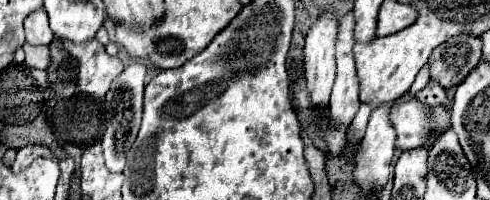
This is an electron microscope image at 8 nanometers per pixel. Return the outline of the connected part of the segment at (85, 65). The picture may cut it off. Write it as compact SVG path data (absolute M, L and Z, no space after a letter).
M92 39L90 43L82 43L82 45L64 41L64 47L80 63L80 73L78 73L80 91L96 99L102 99L106 91L110 89L110 83L124 69L122 61L118 57L110 57L104 51L104 45L98 43L96 39Z

